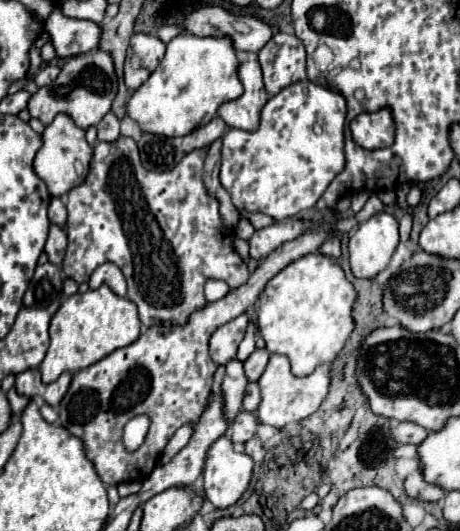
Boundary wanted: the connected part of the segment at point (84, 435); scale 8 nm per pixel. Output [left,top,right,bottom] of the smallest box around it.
[58,230,328,486]

